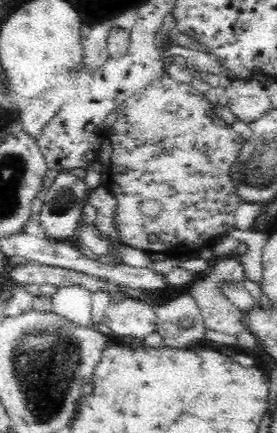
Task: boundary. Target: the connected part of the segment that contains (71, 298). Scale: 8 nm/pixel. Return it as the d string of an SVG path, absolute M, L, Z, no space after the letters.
M81 285L58 287L46 302L53 313L82 327L97 327L91 316L92 293Z

